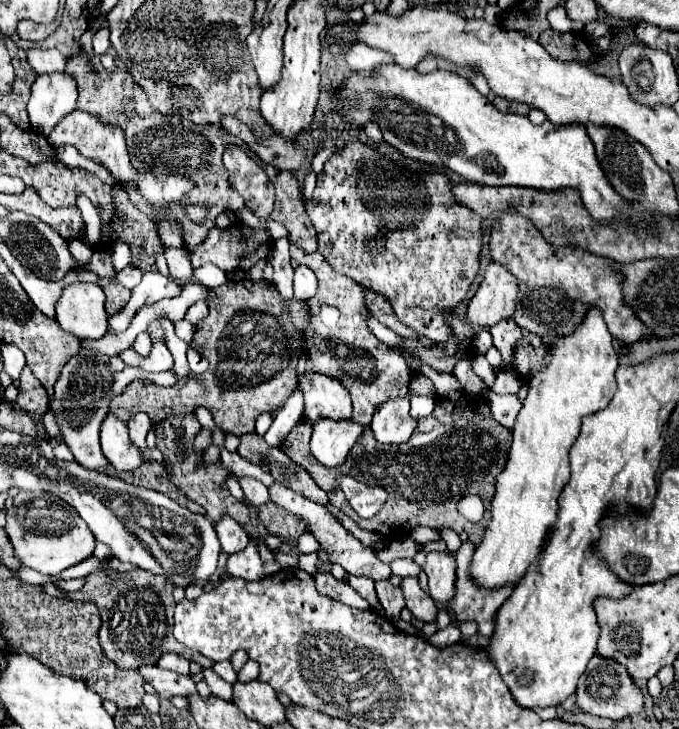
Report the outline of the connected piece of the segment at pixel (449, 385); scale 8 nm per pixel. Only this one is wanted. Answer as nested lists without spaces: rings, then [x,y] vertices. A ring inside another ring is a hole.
[[[420,363],[418,365],[418,373],[424,375],[424,377],[428,377],[434,383],[436,395],[450,397],[450,399],[458,399],[462,395],[462,385],[456,383],[456,377],[454,375],[450,375],[450,373],[442,373],[440,375],[436,369],[432,369],[426,363]]]

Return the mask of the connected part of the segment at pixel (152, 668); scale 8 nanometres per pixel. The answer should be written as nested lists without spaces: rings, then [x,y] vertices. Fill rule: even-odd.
[[[144,665],[138,669],[144,677],[144,681],[148,681],[156,693],[164,699],[170,699],[172,695],[194,695],[196,693],[196,685],[190,679],[190,675],[178,675],[172,671],[164,671],[156,665]]]

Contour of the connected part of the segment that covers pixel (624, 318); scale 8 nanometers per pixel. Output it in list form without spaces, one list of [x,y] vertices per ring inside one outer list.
[[[514,211],[502,213],[502,217],[492,223],[488,249],[492,259],[510,269],[510,273],[516,277],[518,303],[512,319],[520,329],[548,337],[570,335],[582,323],[586,311],[590,307],[598,307],[614,339],[630,345],[656,337],[650,335],[650,331],[646,331],[646,327],[634,319],[634,311],[622,303],[622,271],[618,271],[620,263],[578,247],[556,249],[544,241],[540,231],[526,217]]]

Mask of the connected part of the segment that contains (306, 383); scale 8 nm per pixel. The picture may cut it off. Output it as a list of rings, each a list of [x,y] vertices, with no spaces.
[[[308,371],[300,379],[300,387],[304,391],[304,409],[310,421],[320,417],[336,421],[352,419],[350,393],[342,387],[342,383],[338,383],[338,379]]]

